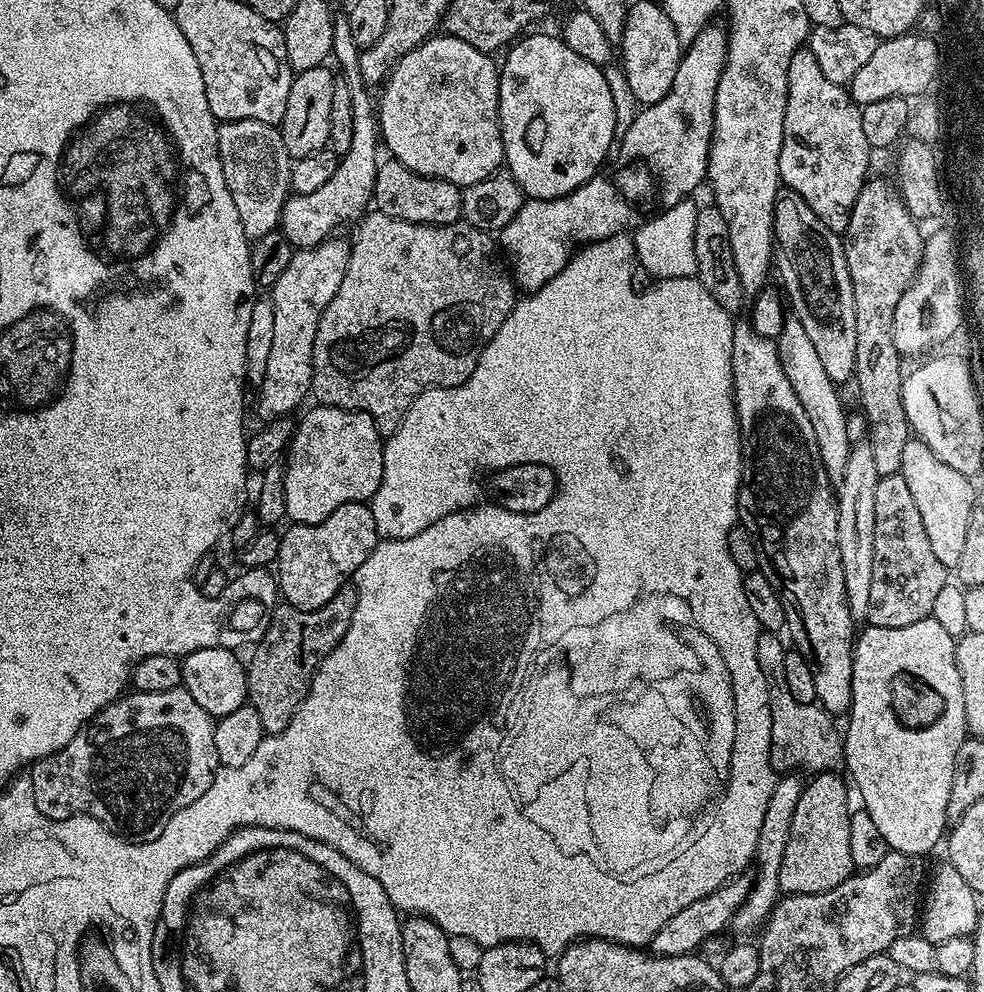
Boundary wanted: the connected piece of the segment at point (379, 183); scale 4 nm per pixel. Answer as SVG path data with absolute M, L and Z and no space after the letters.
M388 158L376 172L372 198L379 211L394 218L402 218L415 224L455 224L463 217L464 193L457 184L438 178L430 178L402 166L402 162Z

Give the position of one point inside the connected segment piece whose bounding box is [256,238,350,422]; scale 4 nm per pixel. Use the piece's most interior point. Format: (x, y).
(300, 297)

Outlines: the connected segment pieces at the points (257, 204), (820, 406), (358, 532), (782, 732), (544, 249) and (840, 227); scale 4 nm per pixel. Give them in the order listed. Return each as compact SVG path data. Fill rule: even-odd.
M226 120L217 127L222 174L238 209L242 230L254 242L280 226L282 206L292 192L293 157L288 155L279 127L257 120Z
M785 319L784 328L776 340L776 349L782 362L782 370L786 370L786 378L790 378L790 386L794 386L798 402L802 402L802 410L806 410L806 418L810 418L810 426L814 426L814 442L818 442L822 466L826 466L826 474L831 480L839 482L846 474L846 464L850 462L854 443L853 437L848 437L848 416L840 401L841 389L833 383L830 374L826 374L818 358L818 350L814 350L806 330L802 330L800 320Z
M364 502L338 506L330 518L317 524L289 523L287 527L280 538L274 575L283 603L298 610L318 610L318 606L326 606L326 602L355 577L358 566L370 558L378 543L374 514Z
M761 631L758 638L758 666L764 671L768 683L770 702L770 762L777 773L815 774L817 772L839 773L844 768L844 742L841 729L832 725L833 717L819 703L797 702L790 690L786 690L784 654L786 645L774 632Z
M713 22L703 28L698 38L691 40L683 49L678 71L674 74L674 86L670 86L670 94L666 94L662 102L641 107L635 118L627 121L625 128L628 129L625 132L623 129L618 140L616 169L613 172L601 171L565 196L549 200L525 199L518 214L514 214L511 222L498 233L498 244L506 253L511 275L525 293L531 294L546 286L550 278L554 278L571 262L581 246L605 240L619 232L631 233L647 220L670 210L670 206L678 206L678 202L689 199L693 195L692 191L700 183L705 183L708 155L712 149L716 91L724 64L728 61L728 34L718 25L719 23Z
M807 46L799 48L790 58L788 71L788 97L786 98L786 122L782 138L782 154L778 158L780 179L785 189L797 192L806 198L806 206L818 214L830 230L842 234L848 228L850 214L854 210L854 202L858 202L858 194L864 181L869 179L868 163L874 156L873 149L868 147L866 133L862 130L861 105L852 101L852 93L845 85L830 82L826 74L822 74L822 66L818 66L818 58Z

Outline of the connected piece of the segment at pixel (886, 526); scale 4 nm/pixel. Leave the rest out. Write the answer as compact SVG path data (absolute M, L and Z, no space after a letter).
M899 472L889 476L882 476L878 486L874 489L874 575L870 586L870 614L868 615L867 623L874 628L901 628L902 626L911 626L913 622L927 620L932 616L937 595L941 593L942 588L948 583L950 583L949 569L944 568L942 562L938 562L934 549L930 547L930 538L926 535L926 526L922 526L922 514L918 514L918 505L915 504L914 497L906 486L906 478L902 478Z

